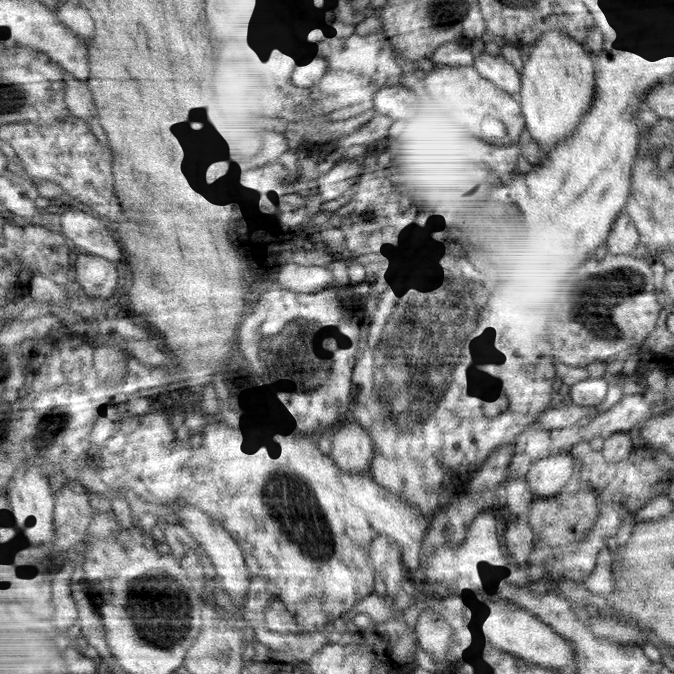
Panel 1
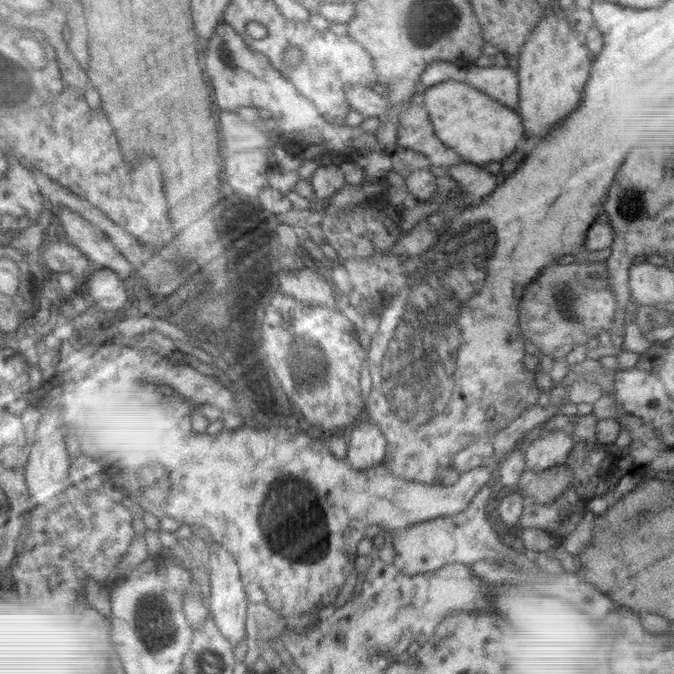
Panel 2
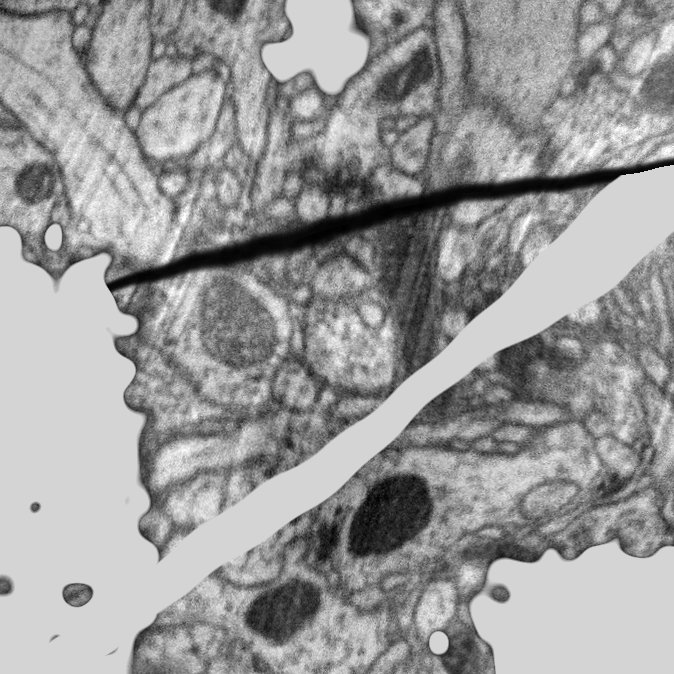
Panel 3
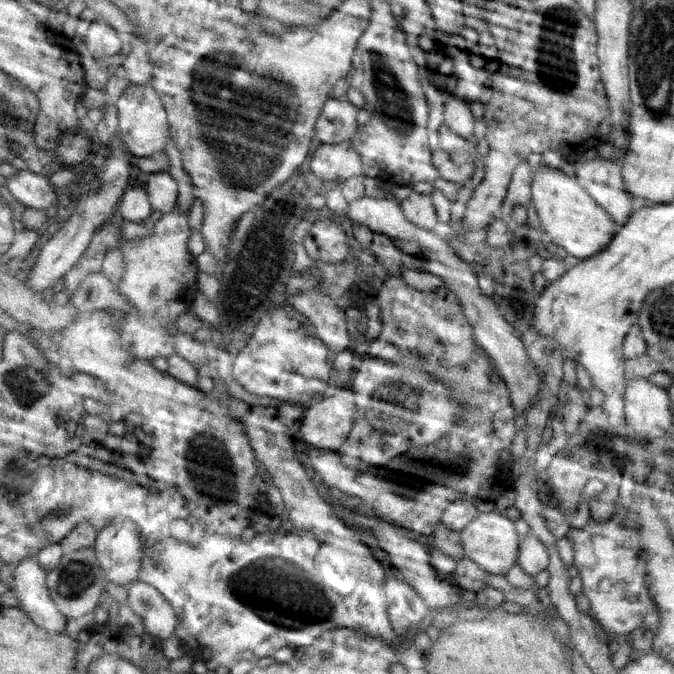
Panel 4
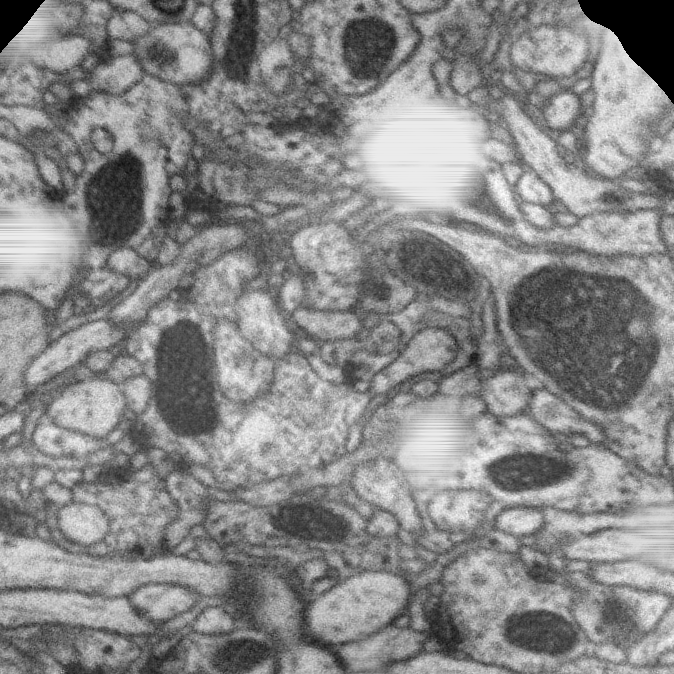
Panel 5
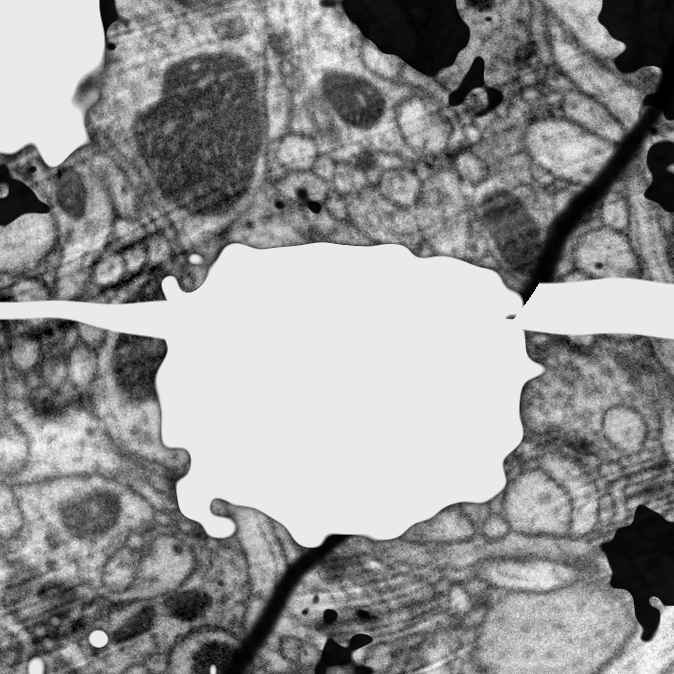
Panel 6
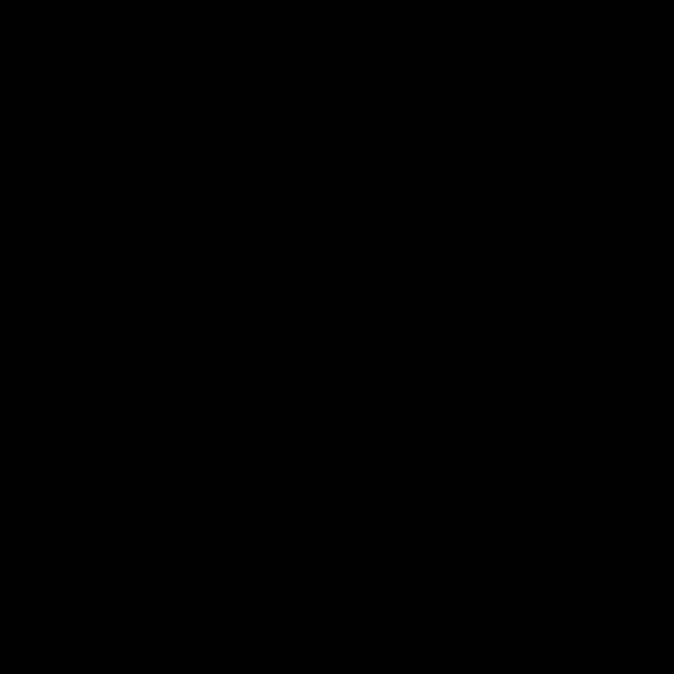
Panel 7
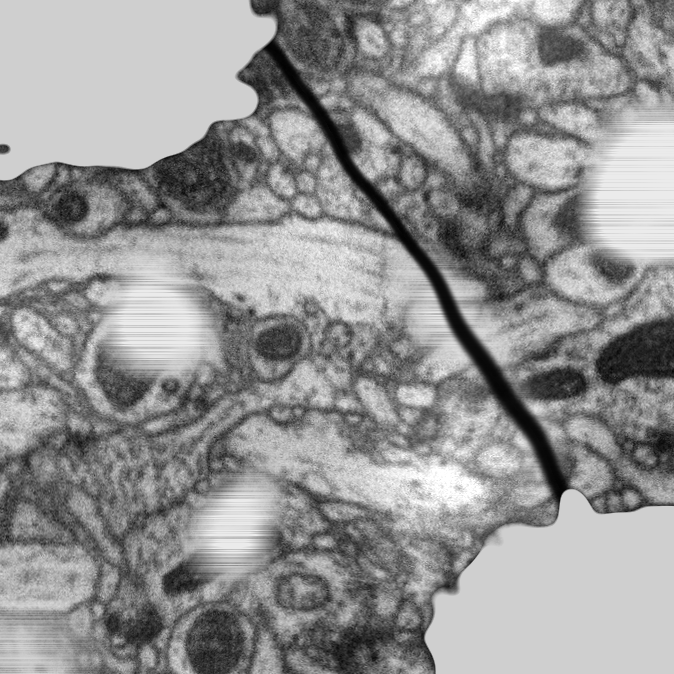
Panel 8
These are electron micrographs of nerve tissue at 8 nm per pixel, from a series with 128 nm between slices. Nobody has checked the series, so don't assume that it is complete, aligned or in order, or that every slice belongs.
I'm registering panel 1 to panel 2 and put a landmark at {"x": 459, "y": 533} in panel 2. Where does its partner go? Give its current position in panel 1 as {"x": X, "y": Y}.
{"x": 470, "y": 557}

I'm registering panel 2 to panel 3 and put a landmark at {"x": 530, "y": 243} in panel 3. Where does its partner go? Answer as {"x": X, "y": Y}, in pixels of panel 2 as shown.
{"x": 114, "y": 289}

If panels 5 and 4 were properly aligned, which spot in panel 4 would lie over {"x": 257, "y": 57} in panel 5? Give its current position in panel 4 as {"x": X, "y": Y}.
{"x": 91, "y": 488}

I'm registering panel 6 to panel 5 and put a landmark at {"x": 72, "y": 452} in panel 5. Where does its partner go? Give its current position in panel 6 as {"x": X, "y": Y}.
{"x": 577, "y": 483}

